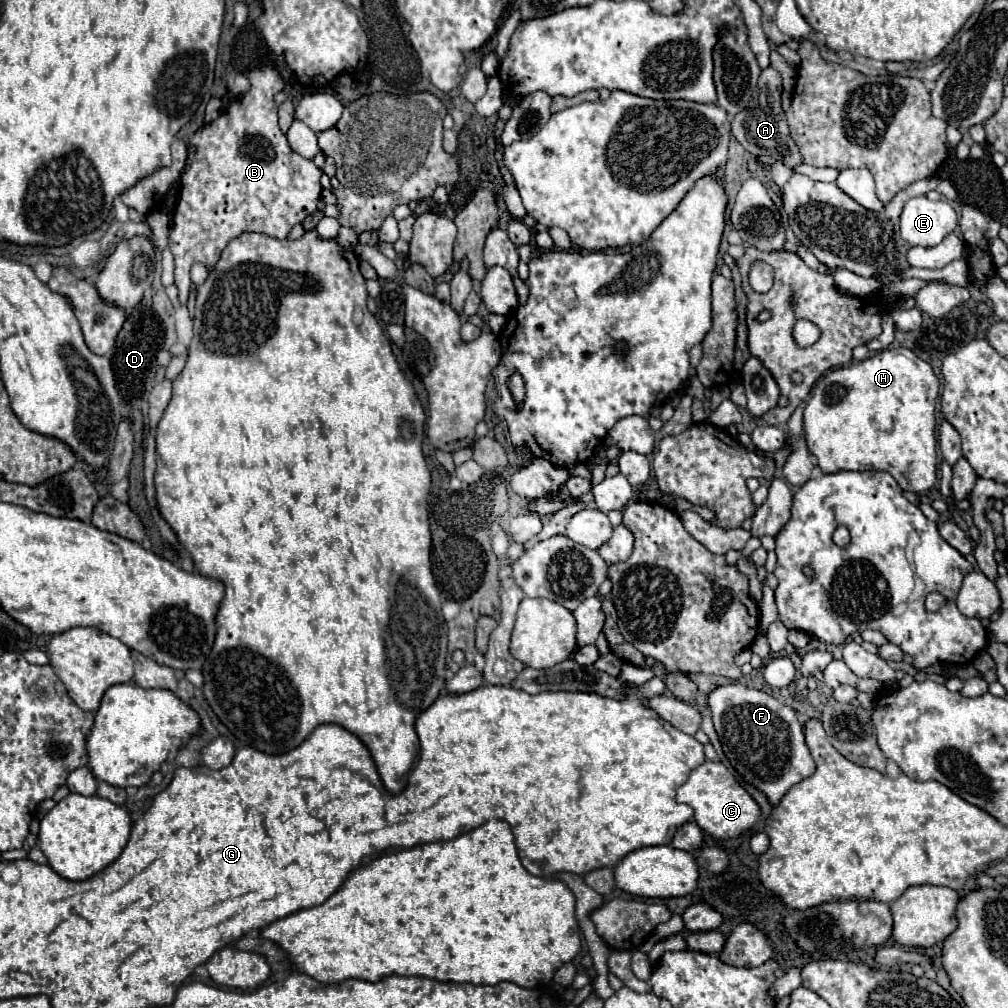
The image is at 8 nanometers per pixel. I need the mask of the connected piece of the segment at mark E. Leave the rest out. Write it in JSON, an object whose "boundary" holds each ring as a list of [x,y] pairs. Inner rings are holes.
{"boundary":[[[912,197],[900,215],[900,235],[910,245],[934,247],[958,225],[956,211],[946,201]]]}

